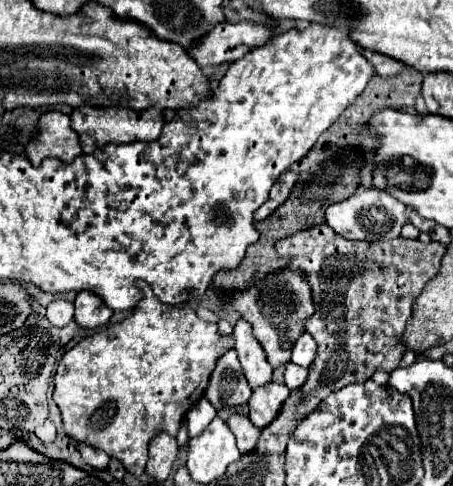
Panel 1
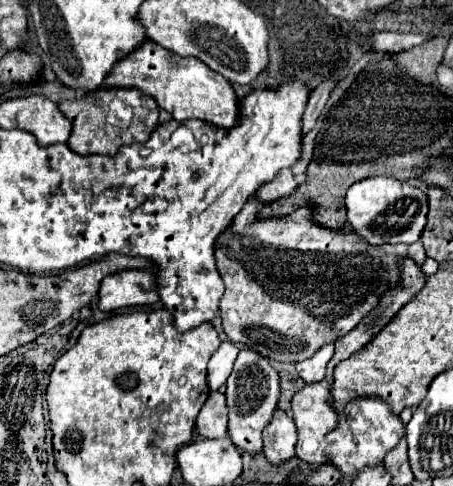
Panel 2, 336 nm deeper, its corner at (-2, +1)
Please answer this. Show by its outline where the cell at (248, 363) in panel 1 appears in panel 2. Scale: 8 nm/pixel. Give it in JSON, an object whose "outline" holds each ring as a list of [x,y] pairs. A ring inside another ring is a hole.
{"outline":[[[245,348],[239,352],[233,372],[227,378],[227,408],[229,408],[229,424],[227,432],[233,444],[241,450],[247,450],[251,454],[263,450],[263,428],[269,424],[273,418],[273,412],[277,410],[277,400],[279,400],[279,376],[271,368],[269,360],[263,358],[261,354]]]}

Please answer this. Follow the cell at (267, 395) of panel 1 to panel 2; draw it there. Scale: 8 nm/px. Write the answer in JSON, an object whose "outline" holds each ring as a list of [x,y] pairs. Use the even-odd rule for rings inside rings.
{"outline":[[[277,410],[271,424],[263,432],[263,442],[263,454],[271,464],[283,464],[291,460],[297,444],[295,422],[283,410]]]}

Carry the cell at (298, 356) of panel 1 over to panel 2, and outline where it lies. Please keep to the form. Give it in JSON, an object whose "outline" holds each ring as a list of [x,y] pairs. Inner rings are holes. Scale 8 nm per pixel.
{"outline":[[[325,344],[315,356],[311,356],[309,360],[303,360],[297,364],[297,372],[299,376],[311,384],[311,382],[321,382],[325,378],[325,368],[327,368],[327,362],[331,360],[333,356],[333,344]]]}

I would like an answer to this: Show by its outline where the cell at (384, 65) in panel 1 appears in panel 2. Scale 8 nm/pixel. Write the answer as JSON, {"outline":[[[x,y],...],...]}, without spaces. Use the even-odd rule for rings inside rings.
{"outline":[[[325,80],[321,82],[309,96],[307,100],[307,106],[305,106],[305,112],[303,112],[303,126],[301,126],[301,134],[305,136],[313,126],[315,126],[315,120],[319,116],[319,112],[323,110],[329,94],[331,94],[331,88],[335,86],[335,80]]]}

